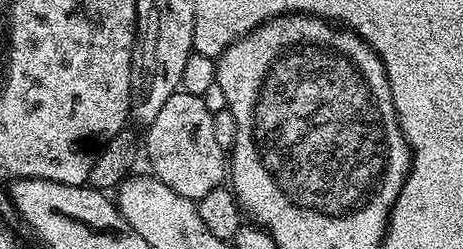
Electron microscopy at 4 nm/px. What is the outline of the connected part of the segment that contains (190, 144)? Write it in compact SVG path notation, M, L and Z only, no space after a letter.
M176 90L174 94L161 106L157 118L153 118L151 124L146 125L147 132L147 160L151 163L150 171L156 180L159 180L169 190L173 190L178 196L184 196L186 200L198 202L209 194L209 190L220 187L225 180L225 148L219 145L219 136L215 133L216 117L205 106L202 95Z

